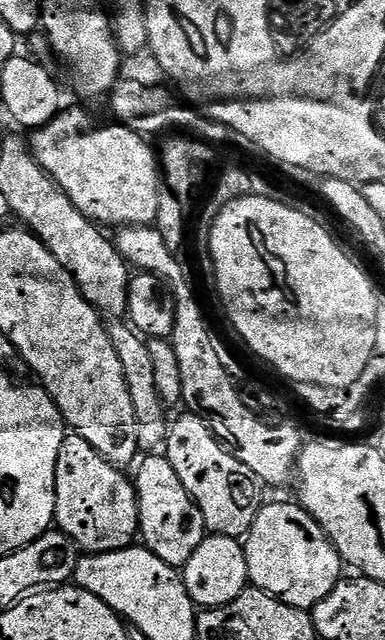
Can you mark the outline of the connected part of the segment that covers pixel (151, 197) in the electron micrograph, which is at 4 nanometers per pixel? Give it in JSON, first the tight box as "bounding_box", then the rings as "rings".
{"bounding_box":[31,107,162,227],"rings":[[[80,107],[61,110],[46,126],[37,127],[31,132],[32,155],[45,173],[64,190],[66,197],[70,197],[76,208],[93,223],[147,227],[155,224],[158,217],[158,193],[162,186],[158,155],[145,136],[131,131],[126,125],[115,126],[99,127]]]}

